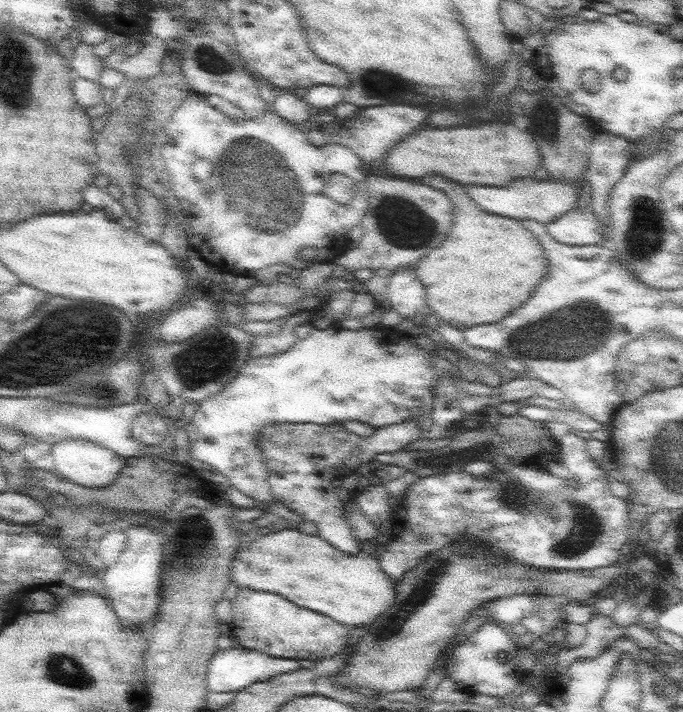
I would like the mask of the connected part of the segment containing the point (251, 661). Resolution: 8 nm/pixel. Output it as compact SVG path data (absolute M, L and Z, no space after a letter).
M236 645L229 649L217 649L213 659L210 661L207 675L207 692L240 692L242 688L255 682L268 680L272 676L286 674L298 668L311 670L316 665L315 660L296 660L294 658L275 658L262 654L258 650L246 650L246 648L236 648Z

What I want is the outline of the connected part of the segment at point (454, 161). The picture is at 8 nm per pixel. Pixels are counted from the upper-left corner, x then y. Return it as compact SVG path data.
M488 122L472 128L436 128L428 130L430 126L424 126L420 130L405 138L388 151L382 164L391 170L392 175L406 178L421 179L424 175L442 175L451 181L463 185L493 185L508 187L517 178L534 176L534 172L542 167L542 155L534 135L528 130L514 126L514 124L502 124L502 122Z

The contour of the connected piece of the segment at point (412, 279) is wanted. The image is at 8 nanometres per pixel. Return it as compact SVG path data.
M415 267L393 272L385 305L396 309L403 318L412 319L416 314L429 313L426 289Z

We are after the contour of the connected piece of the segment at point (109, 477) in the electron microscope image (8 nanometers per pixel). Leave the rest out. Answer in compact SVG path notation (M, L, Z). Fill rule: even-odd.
M67 438L62 443L52 446L50 459L58 474L66 477L68 480L81 484L88 488L104 488L110 486L121 474L122 469L126 467L126 459L119 456L114 451L104 449L89 440L74 440Z

